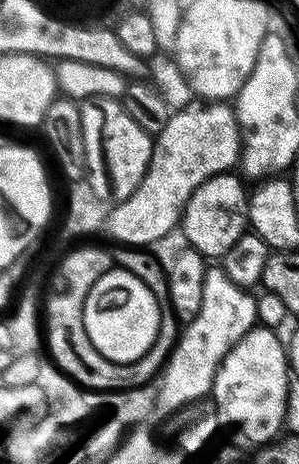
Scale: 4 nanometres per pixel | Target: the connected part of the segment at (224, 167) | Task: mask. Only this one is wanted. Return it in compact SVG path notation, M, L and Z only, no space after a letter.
M195 100L192 106L187 106L184 110L176 109L171 115L171 119L165 124L165 128L161 128L159 134L154 135L151 143L151 159L149 160L149 168L145 172L145 176L141 180L141 184L137 184L135 191L124 200L124 202L116 202L107 211L107 220L105 223L105 234L111 238L116 238L119 242L124 242L127 246L145 246L151 248L155 241L159 240L166 234L174 231L176 227L183 221L183 210L187 207L187 202L193 196L193 192L201 185L205 184L205 180L209 180L218 174L225 174L236 169L237 163L241 158L243 148L243 133L239 130L239 121L235 115L234 109L226 101L223 100Z

